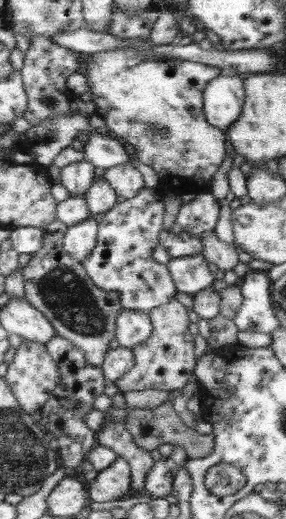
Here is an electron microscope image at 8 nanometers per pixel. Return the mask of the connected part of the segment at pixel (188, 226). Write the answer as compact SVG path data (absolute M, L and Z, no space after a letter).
M211 191L196 193L195 198L188 203L182 203L176 222L183 231L196 237L203 232L214 232L219 221L221 207Z

